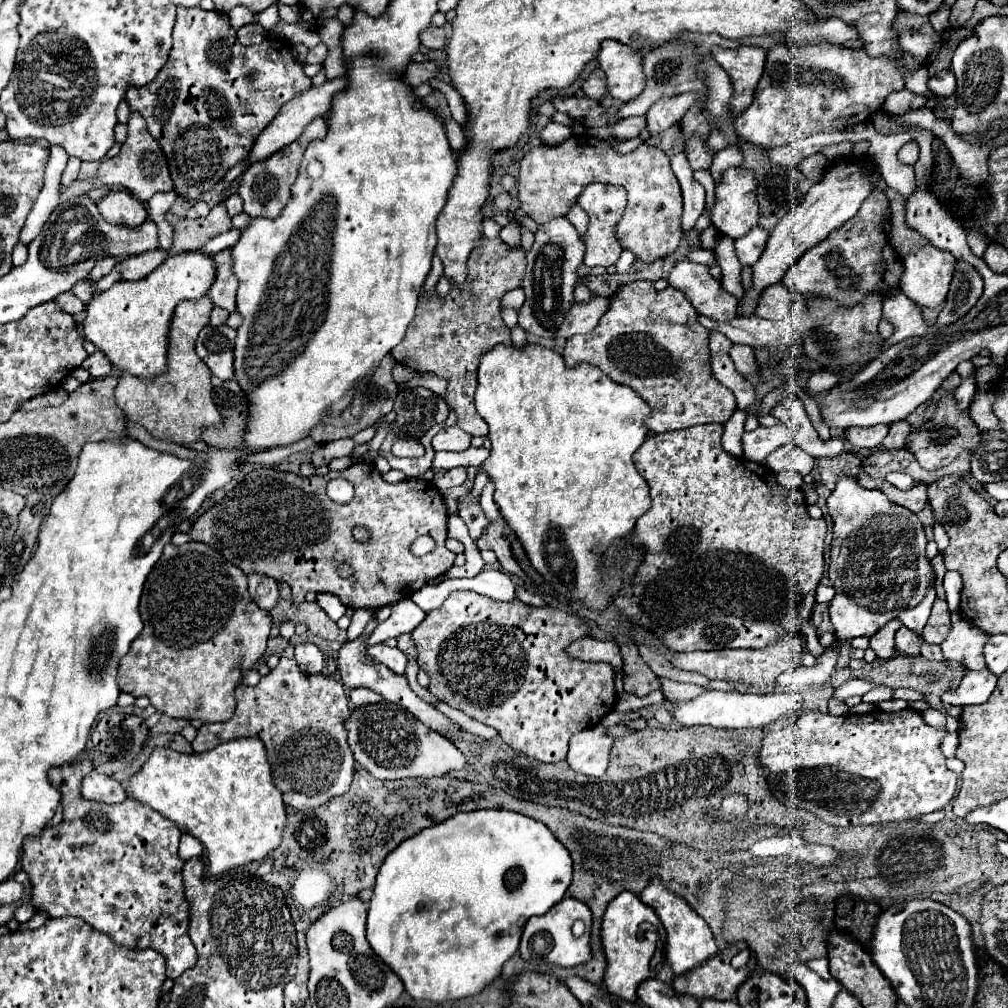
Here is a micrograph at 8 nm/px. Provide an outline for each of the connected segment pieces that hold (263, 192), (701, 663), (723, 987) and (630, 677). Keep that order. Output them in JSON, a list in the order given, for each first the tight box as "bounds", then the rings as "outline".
[{"bounds":[239,117,327,219],"outline":[[[323,117],[313,119],[307,129],[303,131],[303,135],[299,135],[299,139],[295,139],[293,143],[289,143],[287,147],[283,147],[283,151],[277,151],[275,155],[271,155],[269,159],[261,161],[261,163],[253,163],[247,173],[243,173],[243,181],[239,187],[239,195],[243,199],[243,211],[249,213],[253,219],[255,217],[267,217],[267,219],[277,219],[279,213],[283,211],[283,207],[289,201],[291,195],[291,185],[297,177],[297,169],[303,157],[305,147],[313,141],[313,139],[321,139],[327,133],[327,123]]]},{"bounds":[671,635,803,693],"outline":[[[785,635],[777,645],[771,645],[763,651],[759,649],[721,649],[721,651],[691,651],[691,653],[675,653],[671,663],[683,671],[699,671],[709,679],[725,679],[725,681],[739,681],[757,693],[775,691],[777,677],[787,669],[793,669],[797,663],[793,655],[803,647],[801,635]]]},{"bounds":[673,945,747,1001],"outline":[[[729,945],[707,963],[697,967],[695,971],[675,977],[673,989],[679,995],[695,997],[695,999],[721,999],[731,1001],[737,989],[747,979],[745,971],[737,971],[731,967],[731,959],[739,953],[739,945]]]},{"bounds":[623,645,661,697],"outline":[[[637,645],[623,647],[623,691],[645,697],[657,689],[661,689],[661,679],[649,669],[647,663],[643,663],[643,657],[639,653]]]}]

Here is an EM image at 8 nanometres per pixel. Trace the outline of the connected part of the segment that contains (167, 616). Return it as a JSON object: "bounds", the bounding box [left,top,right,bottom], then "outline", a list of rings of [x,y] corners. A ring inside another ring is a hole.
{"bounds":[119,543,273,723],"outline":[[[205,543],[165,545],[165,551],[145,581],[141,595],[141,619],[145,629],[131,643],[131,651],[119,661],[119,689],[133,697],[147,697],[151,705],[175,719],[199,719],[223,723],[235,711],[235,687],[243,669],[251,669],[265,653],[273,619],[257,607],[247,593],[245,573]]]}

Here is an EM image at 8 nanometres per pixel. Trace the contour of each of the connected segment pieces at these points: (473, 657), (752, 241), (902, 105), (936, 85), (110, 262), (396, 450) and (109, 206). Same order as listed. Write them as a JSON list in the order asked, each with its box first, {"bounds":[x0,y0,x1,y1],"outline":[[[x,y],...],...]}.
[{"bounds":[411,591,615,763],"outline":[[[473,591],[451,593],[439,609],[427,613],[423,623],[411,631],[417,647],[417,663],[431,677],[429,691],[443,703],[497,729],[515,751],[543,763],[565,759],[571,735],[597,725],[615,707],[613,667],[609,663],[583,663],[565,655],[565,647],[571,641],[589,635],[591,629],[577,615],[547,605],[525,605],[519,599],[499,603]]]},{"bounds":[735,227,769,267],"outline":[[[753,227],[747,235],[743,235],[739,241],[735,241],[735,255],[741,265],[751,267],[763,253],[769,233],[761,227]]]},{"bounds":[883,88,927,115],"outline":[[[904,88],[900,91],[891,93],[883,104],[883,110],[893,115],[903,115],[907,111],[915,111],[925,107],[927,99],[921,95],[914,94],[908,89]]]},{"bounds":[929,71,955,97],"outline":[[[941,71],[939,77],[929,79],[929,89],[939,97],[949,97],[955,93],[955,75],[951,71]]]},{"bounds":[89,259,115,279],"outline":[[[97,259],[95,261],[95,267],[91,269],[91,273],[89,273],[89,277],[91,279],[99,279],[99,277],[103,277],[103,275],[107,275],[113,267],[115,267],[115,259]]]},{"bounds":[391,439,425,457],"outline":[[[399,439],[393,443],[391,453],[397,457],[421,457],[425,453],[425,447],[415,439]]]},{"bounds":[97,191,147,227],"outline":[[[111,191],[97,203],[97,207],[107,223],[123,227],[137,227],[147,219],[143,203],[125,191]]]}]

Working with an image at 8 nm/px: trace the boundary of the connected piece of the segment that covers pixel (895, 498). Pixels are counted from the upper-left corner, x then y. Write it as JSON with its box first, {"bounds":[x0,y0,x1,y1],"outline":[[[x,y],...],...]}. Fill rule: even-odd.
{"bounds":[857,473,927,513],"outline":[[[861,473],[857,477],[857,481],[863,487],[873,487],[873,489],[883,491],[893,503],[903,505],[913,513],[919,513],[927,505],[927,483],[915,483],[909,491],[901,491],[901,489],[893,487],[891,483],[887,483],[885,479],[869,479],[865,473]],[[869,481],[871,481],[871,485],[869,485]]]}

